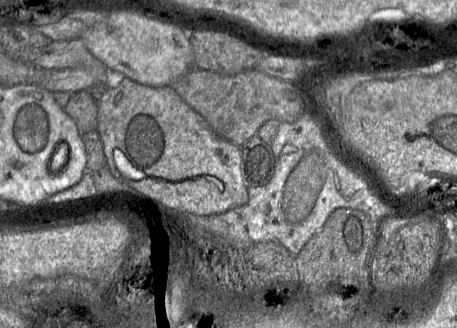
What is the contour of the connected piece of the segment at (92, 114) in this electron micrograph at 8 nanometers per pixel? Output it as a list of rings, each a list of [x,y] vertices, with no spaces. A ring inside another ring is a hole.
[[[87,90],[73,93],[64,111],[74,120],[80,135],[97,129],[98,104]]]

